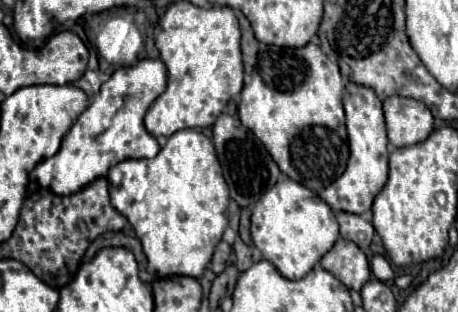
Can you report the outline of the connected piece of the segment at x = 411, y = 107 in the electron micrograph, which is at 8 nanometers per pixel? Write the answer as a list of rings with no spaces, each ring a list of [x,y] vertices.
[[[387,97],[383,101],[389,143],[395,147],[415,145],[433,131],[433,115],[425,103],[407,97]]]

